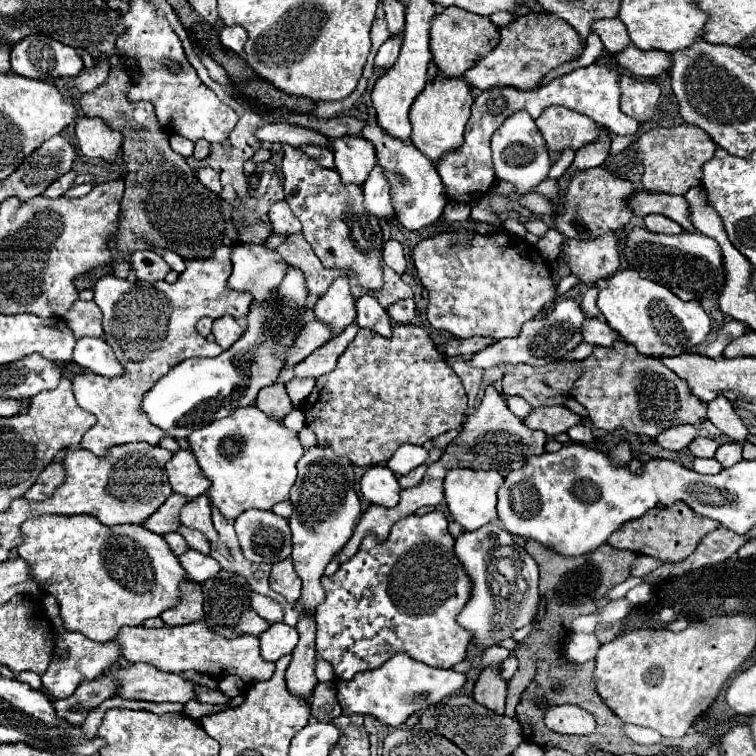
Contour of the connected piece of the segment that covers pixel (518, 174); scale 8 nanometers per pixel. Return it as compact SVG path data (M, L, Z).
M518 111L500 125L500 129L492 135L492 153L494 153L496 177L510 181L520 193L532 191L538 183L542 183L548 177L550 171L548 147L528 111Z

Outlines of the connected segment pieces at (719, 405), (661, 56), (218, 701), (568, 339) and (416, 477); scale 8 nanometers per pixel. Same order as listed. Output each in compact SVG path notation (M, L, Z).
M718 395L718 399L712 399L708 403L708 419L722 431L726 433L728 437L732 437L734 441L738 443L746 443L746 435L748 435L748 429L746 425L740 421L740 417L736 415L732 403Z
M626 47L622 55L614 55L620 67L630 69L636 77L662 77L664 73L670 73L672 67L672 55L666 51L640 51L638 47Z
M198 685L196 691L198 691L198 701L202 701L202 703L212 703L212 705L228 705L230 703L230 699L224 693L220 693L218 689L208 689L208 687Z
M564 299L556 305L556 309L552 313L548 313L546 317L540 317L540 319L532 319L524 325L522 333L518 337L508 337L508 339L502 339L502 341L496 341L492 345L488 345L484 351L476 353L472 359L470 359L470 365L472 367L480 367L480 369L486 369L486 367L496 367L496 365L502 365L502 363L526 363L526 365L534 365L534 367L540 367L540 365L548 365L548 363L554 363L558 359L564 359L576 345L580 345L584 339L582 339L582 323L586 321L586 315L580 307L578 301L574 299Z
M418 465L418 467L416 467L416 469L412 469L410 473L406 473L406 475L400 475L400 477L398 477L398 481L400 481L400 487L402 487L402 489L408 489L408 487L414 487L414 485L418 485L418 483L422 481L424 473L426 473L426 467L428 467L428 465Z

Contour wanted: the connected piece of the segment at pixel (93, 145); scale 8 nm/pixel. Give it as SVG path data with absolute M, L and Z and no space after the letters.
M82 117L76 125L76 137L80 151L86 157L102 157L106 161L114 159L116 153L122 147L122 135L118 131L112 131L102 119L90 119Z

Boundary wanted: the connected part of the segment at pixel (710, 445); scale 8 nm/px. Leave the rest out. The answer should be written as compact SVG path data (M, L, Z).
M696 437L696 439L688 445L688 449L690 449L690 453L692 453L694 457L714 457L718 445L720 445L720 443L718 443L716 439Z

